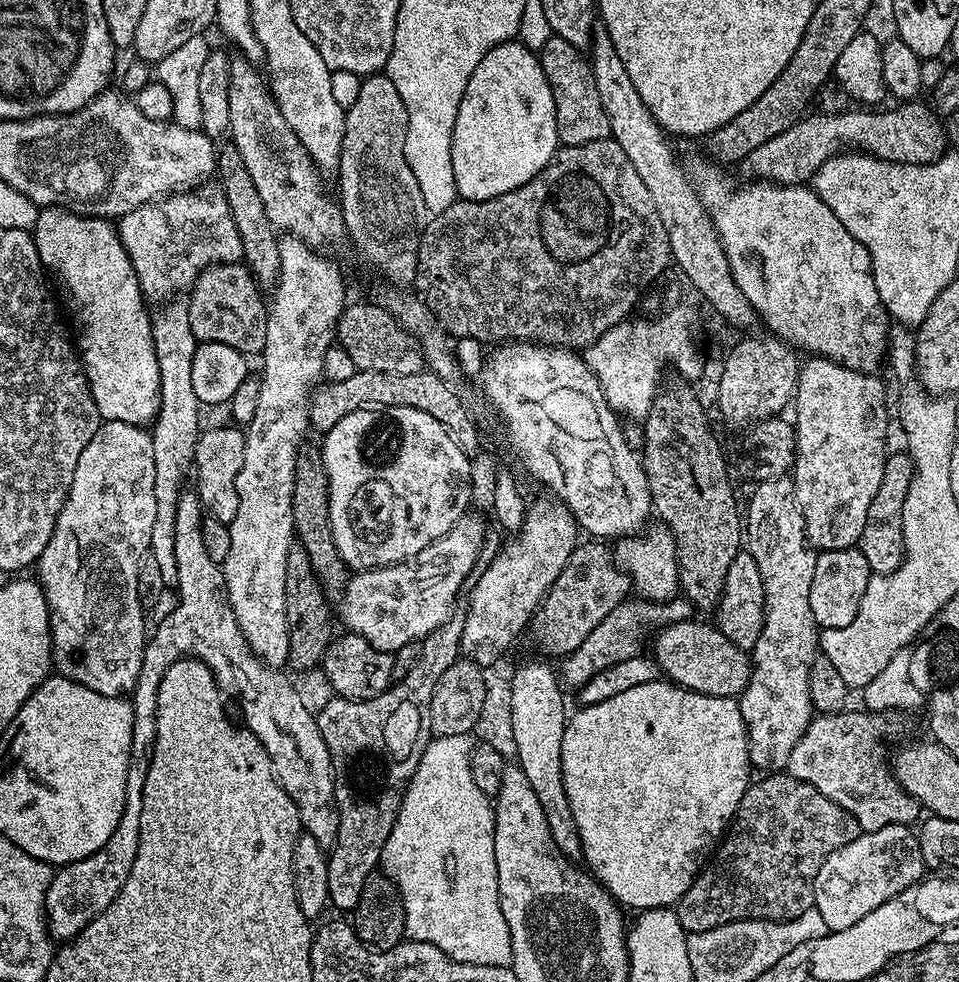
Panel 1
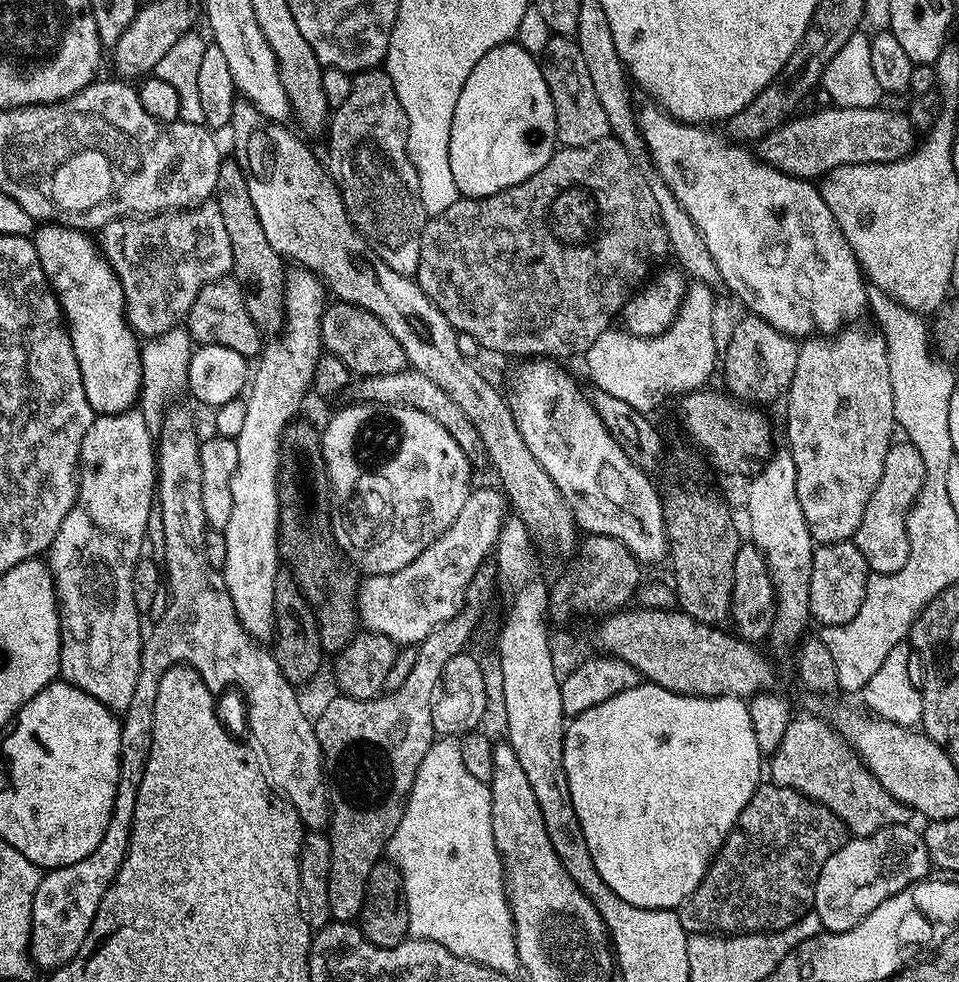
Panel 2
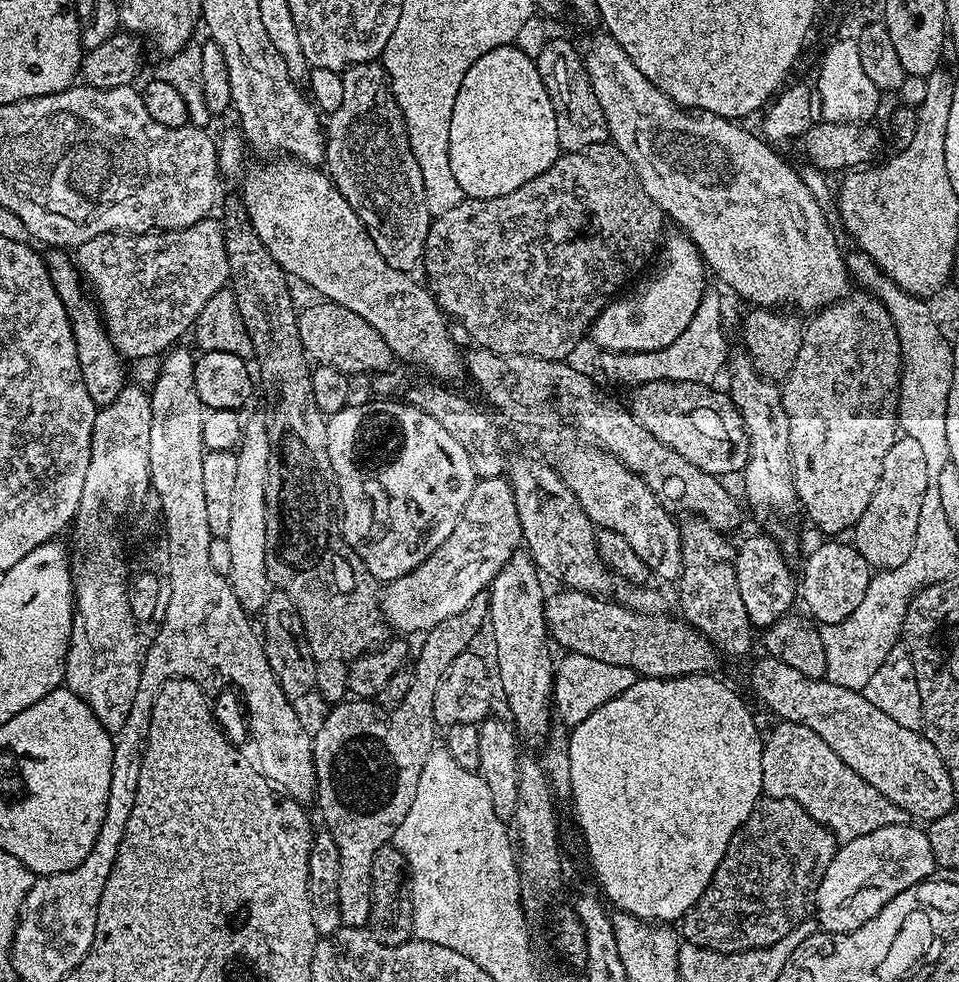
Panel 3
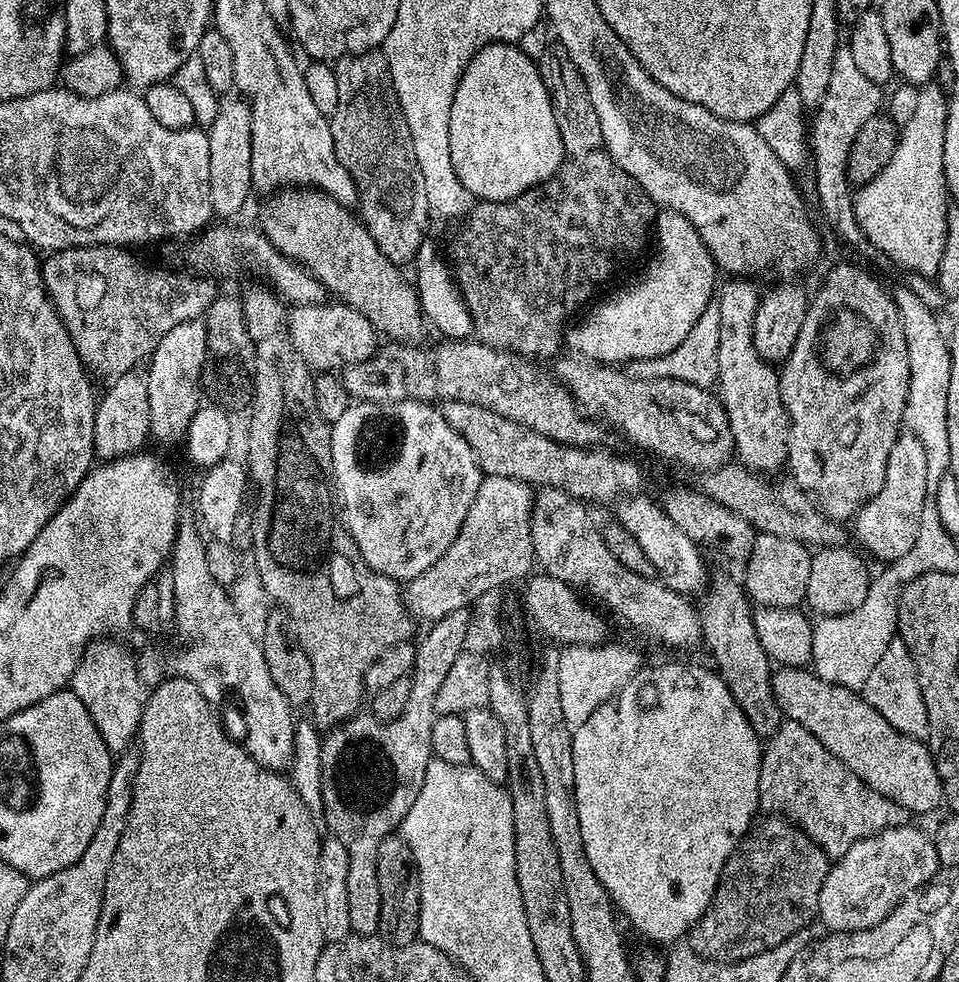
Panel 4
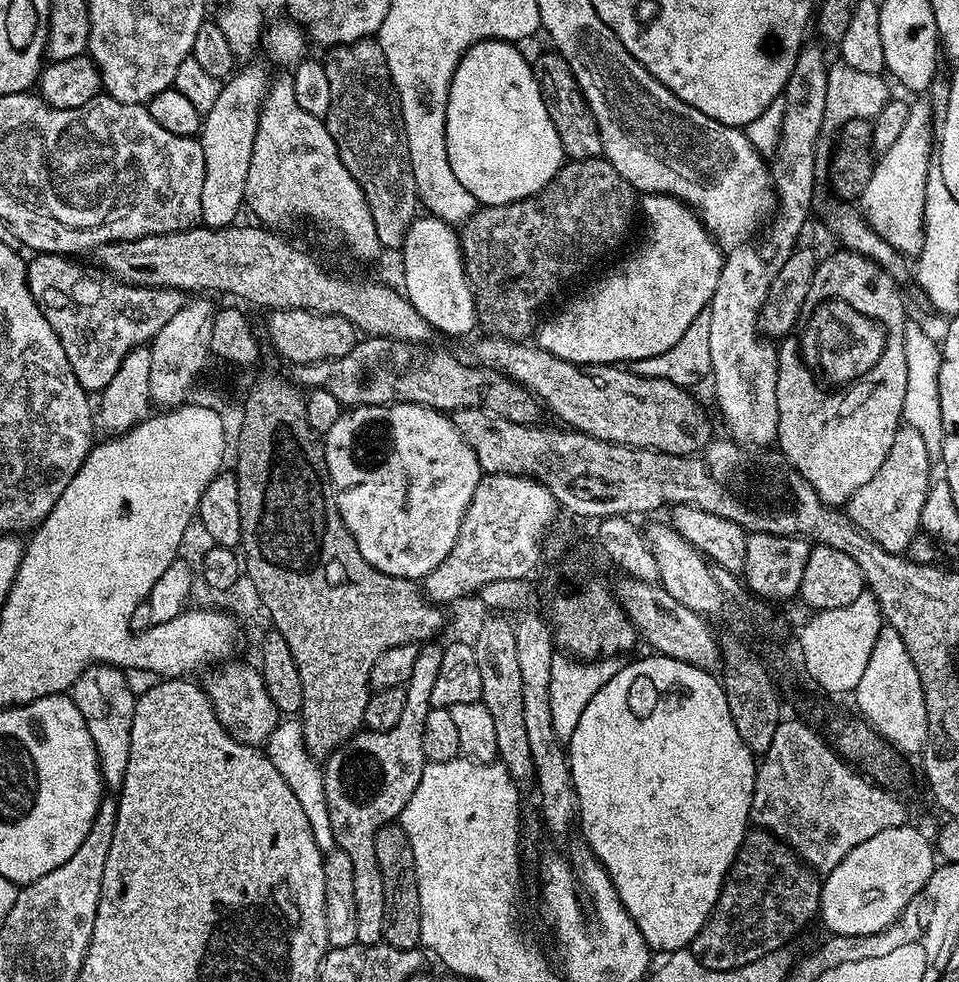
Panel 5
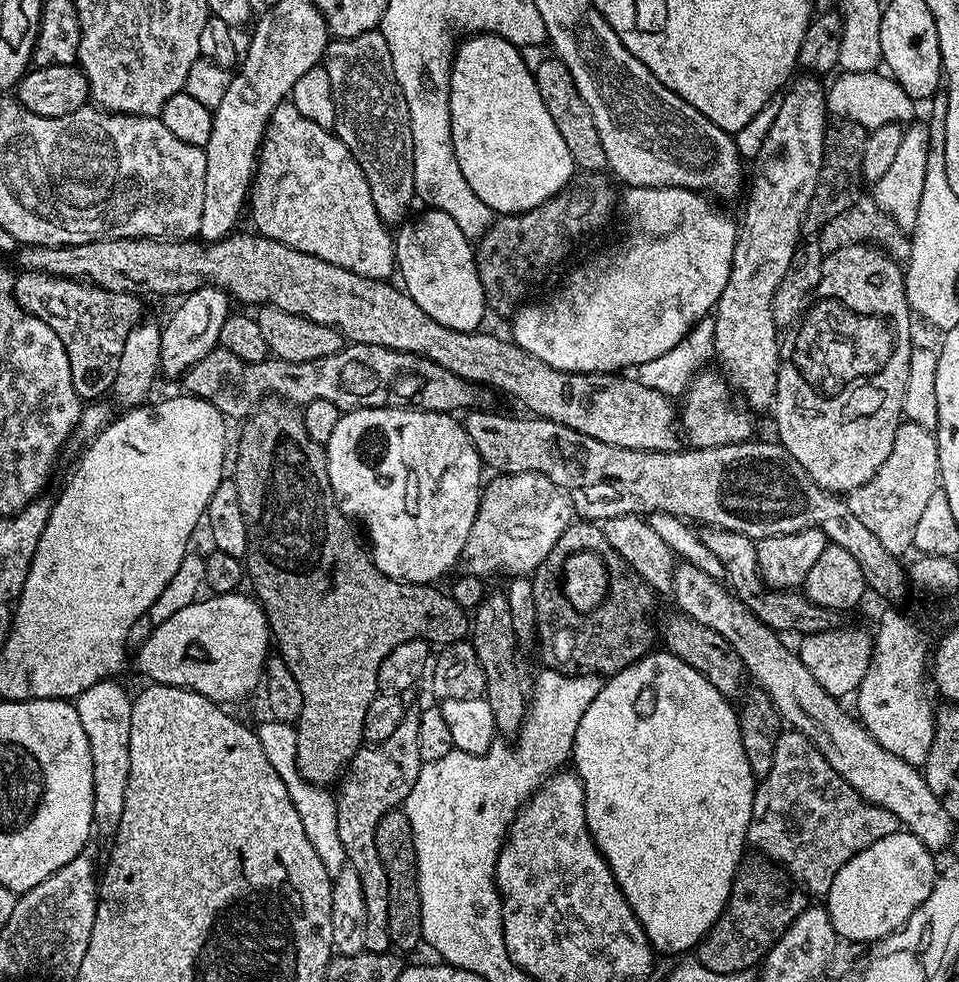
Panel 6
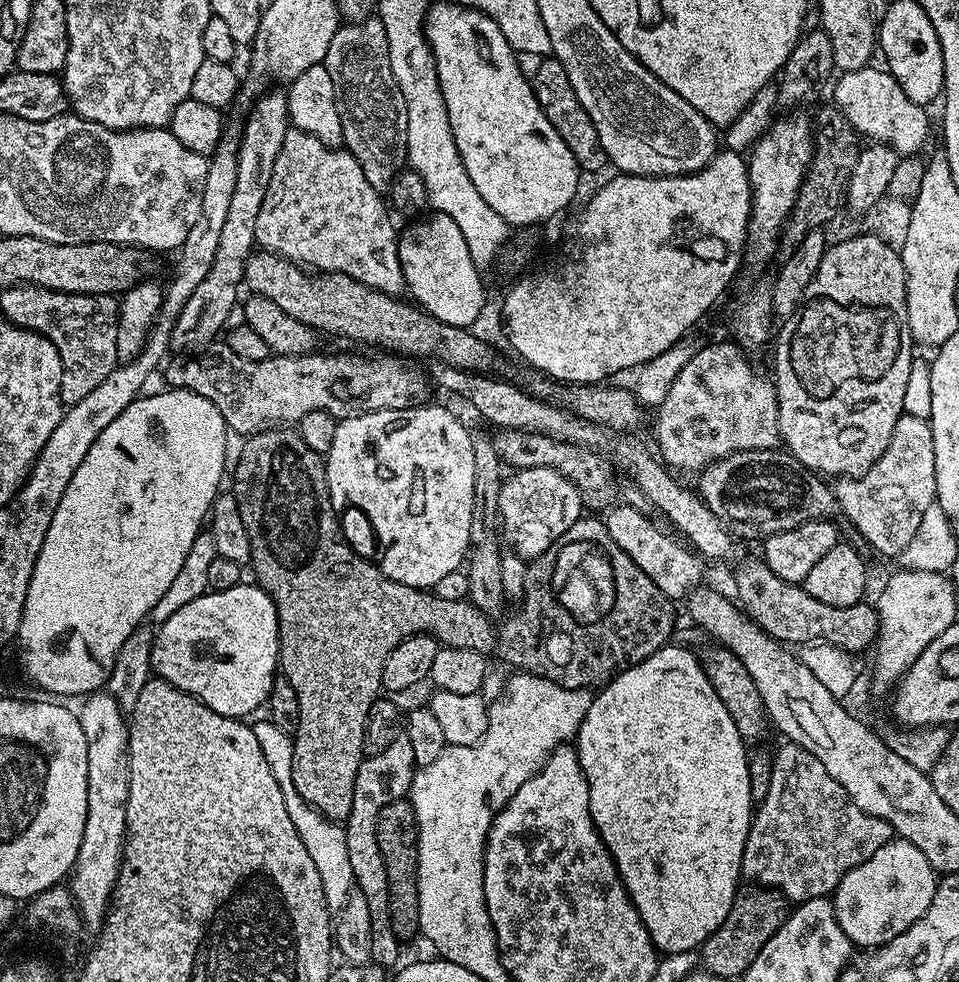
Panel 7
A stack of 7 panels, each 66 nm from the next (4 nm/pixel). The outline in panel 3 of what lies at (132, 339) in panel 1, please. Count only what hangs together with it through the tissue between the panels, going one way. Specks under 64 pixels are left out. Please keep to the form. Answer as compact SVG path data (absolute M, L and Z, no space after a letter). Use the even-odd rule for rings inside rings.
M64 250L49 252L52 253L46 256L48 273L52 279L54 290L58 294L58 298L62 298L62 306L66 306L68 317L72 323L72 333L78 350L78 362L82 370L82 382L86 382L86 390L97 406L114 402L116 395L126 387L124 368L120 365L122 357L108 337L108 330L104 326L101 311L90 299L73 257Z

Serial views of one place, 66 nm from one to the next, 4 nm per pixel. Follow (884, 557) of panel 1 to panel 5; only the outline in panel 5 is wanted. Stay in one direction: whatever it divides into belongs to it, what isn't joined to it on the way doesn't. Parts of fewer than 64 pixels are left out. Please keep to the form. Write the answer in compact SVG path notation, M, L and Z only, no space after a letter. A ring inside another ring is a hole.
M902 426L894 434L894 446L890 446L890 454L886 454L886 462L882 462L882 470L874 474L872 481L862 490L858 490L846 505L846 511L852 517L858 528L861 528L882 550L888 550L897 554L904 554L912 547L913 540L921 531L920 519L922 518L922 506L926 506L926 494L934 479L932 473L934 457L926 450L926 441L922 434L918 434L916 428Z

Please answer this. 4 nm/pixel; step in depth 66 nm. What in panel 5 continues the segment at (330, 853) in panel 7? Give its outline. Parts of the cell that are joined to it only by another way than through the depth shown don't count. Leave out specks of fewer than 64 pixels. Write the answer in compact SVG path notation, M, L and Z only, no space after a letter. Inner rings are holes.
M284 718L272 731L266 745L266 754L270 762L286 778L286 786L294 790L294 798L302 805L306 819L310 821L310 831L314 833L314 842L318 842L321 852L327 854L336 847L334 826L330 826L330 810L326 802L326 786L324 785L324 769L318 763L317 757L310 754L304 737L304 726L299 719Z

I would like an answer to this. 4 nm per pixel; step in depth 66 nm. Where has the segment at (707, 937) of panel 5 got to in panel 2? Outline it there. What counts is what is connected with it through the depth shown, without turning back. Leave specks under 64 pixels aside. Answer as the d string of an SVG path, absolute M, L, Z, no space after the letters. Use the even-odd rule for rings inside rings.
M771 782L757 787L746 802L746 810L724 840L720 853L712 860L700 885L690 898L680 905L680 924L685 932L711 932L713 934L739 934L742 932L780 932L813 911L816 903L816 883L822 866L835 852L847 844L850 833L829 808Z

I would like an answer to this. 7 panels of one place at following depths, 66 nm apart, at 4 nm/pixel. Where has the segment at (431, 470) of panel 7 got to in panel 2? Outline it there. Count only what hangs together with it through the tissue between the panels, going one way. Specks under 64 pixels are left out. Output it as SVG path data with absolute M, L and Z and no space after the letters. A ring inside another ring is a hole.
M355 402L349 408L344 408L341 412L336 412L328 420L328 425L322 428L321 448L324 451L324 461L328 467L328 482L330 485L330 499L334 505L332 510L332 529L334 538L338 542L340 549L345 552L356 565L361 573L368 576L381 576L402 570L402 566L410 566L422 550L429 548L437 538L452 525L454 518L462 514L462 506L466 506L466 498L471 494L474 487L472 480L473 465L468 463L466 454L458 450L458 442L434 422L434 418L422 414L422 410L410 410L406 406L390 406L389 404L369 404L367 402Z

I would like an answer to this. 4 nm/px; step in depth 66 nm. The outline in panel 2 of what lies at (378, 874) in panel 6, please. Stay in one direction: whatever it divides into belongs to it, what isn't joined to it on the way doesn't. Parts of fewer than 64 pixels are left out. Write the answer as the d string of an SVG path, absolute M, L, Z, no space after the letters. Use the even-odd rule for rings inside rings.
M477 578L470 582L470 586L466 586L466 594L464 595L464 604L460 610L454 614L454 618L450 618L445 624L441 624L430 633L425 640L421 640L417 647L417 662L414 670L410 673L410 678L398 688L396 692L384 692L379 696L375 696L372 700L356 700L352 696L343 694L337 695L337 700L332 700L320 712L320 717L315 717L314 727L316 729L316 737L318 738L318 746L324 754L324 759L329 765L337 764L336 772L340 776L344 776L344 788L328 789L328 803L330 805L330 827L327 829L326 835L330 846L332 847L332 857L330 858L330 894L328 895L328 914L333 921L336 922L352 922L357 919L364 905L366 898L366 890L364 887L368 884L370 878L370 870L374 870L377 860L385 855L388 847L388 840L394 834L394 830L398 830L398 822L402 822L402 814L404 808L408 804L408 792L414 786L414 778L418 774L418 766L422 766L422 758L426 758L426 750L430 750L430 746L434 743L434 733L432 731L432 719L430 718L430 706L432 705L432 695L436 689L436 683L440 680L442 670L446 666L446 662L450 662L450 658L454 658L460 652L465 651L469 646L468 639L476 632L476 623L480 620L480 611L488 604L488 595L492 592L492 584L483 578Z

